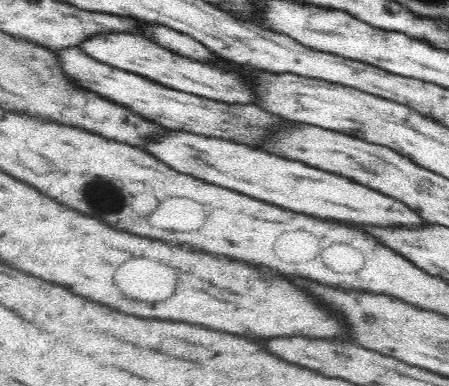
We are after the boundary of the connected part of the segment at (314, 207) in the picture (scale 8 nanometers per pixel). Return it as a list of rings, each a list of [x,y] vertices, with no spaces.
[[[172,132],[170,136],[162,138],[160,144],[152,144],[142,149],[178,172],[319,219],[372,228],[416,229],[424,228],[427,224],[416,211],[406,208],[404,202],[394,200],[384,193],[374,192],[372,188],[356,184],[344,176],[322,172],[296,160],[286,160],[276,154],[252,150],[226,140],[192,136],[186,132]]]

